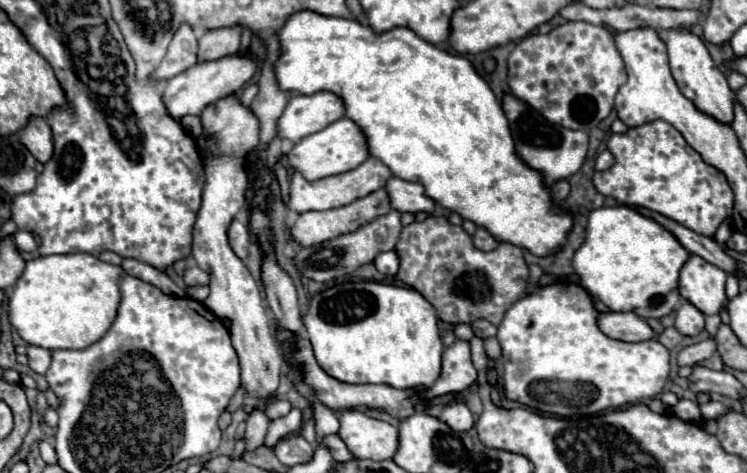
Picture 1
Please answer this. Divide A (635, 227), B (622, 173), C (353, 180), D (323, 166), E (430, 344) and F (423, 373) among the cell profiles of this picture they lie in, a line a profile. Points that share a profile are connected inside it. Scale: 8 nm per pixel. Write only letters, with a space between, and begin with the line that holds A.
A
B
C
D
E F

